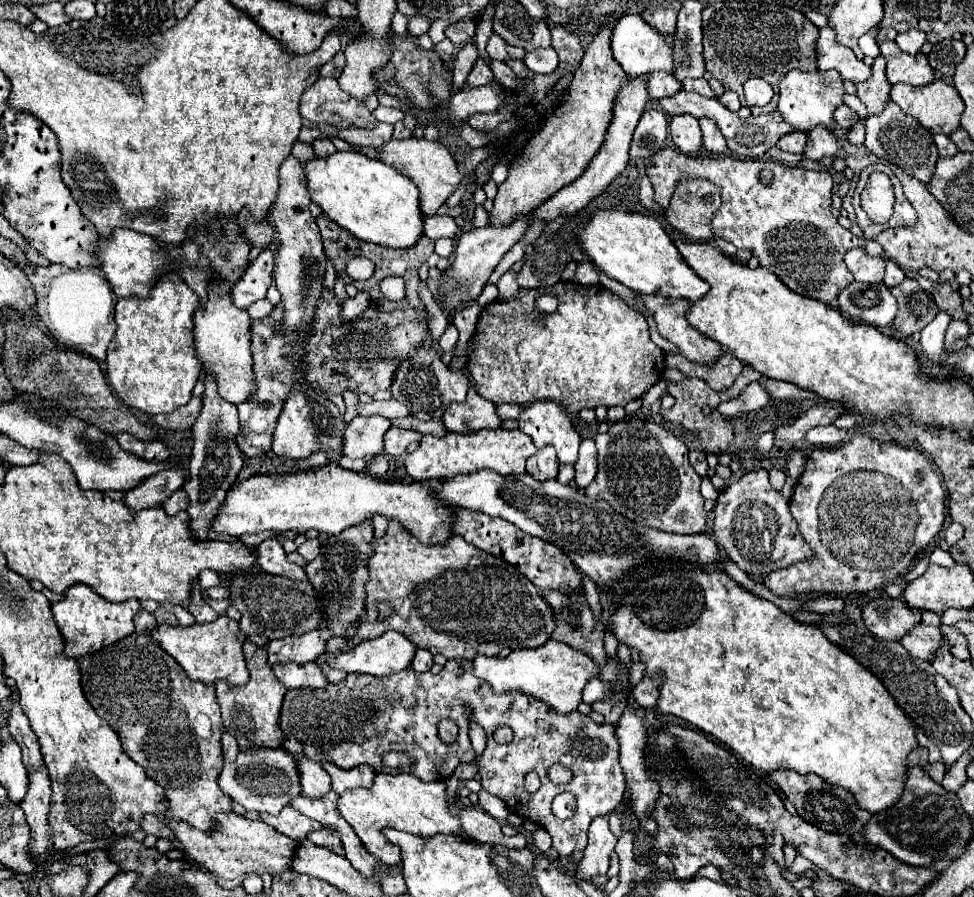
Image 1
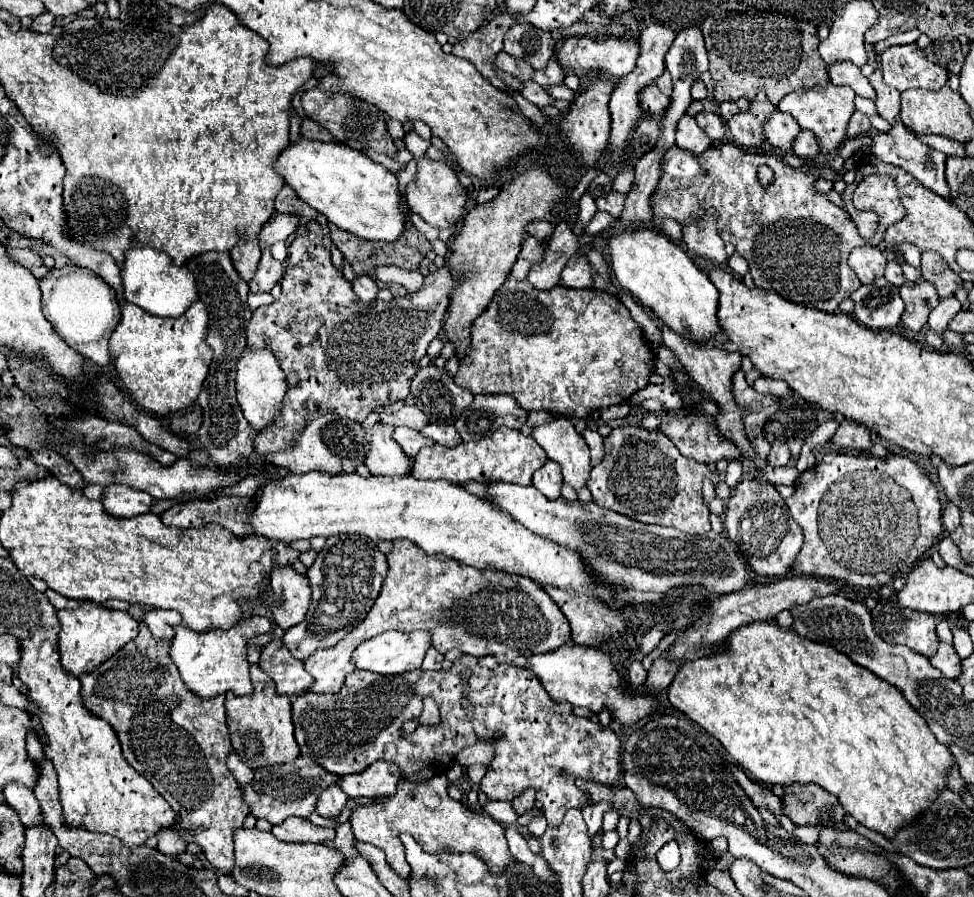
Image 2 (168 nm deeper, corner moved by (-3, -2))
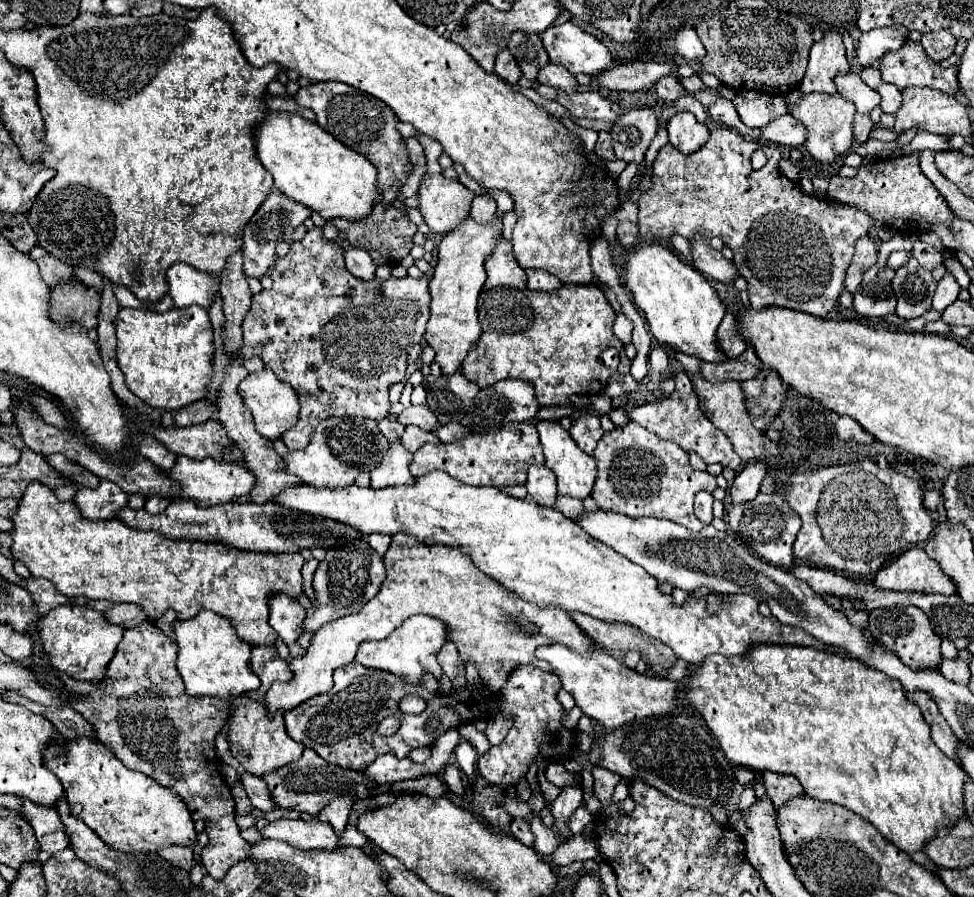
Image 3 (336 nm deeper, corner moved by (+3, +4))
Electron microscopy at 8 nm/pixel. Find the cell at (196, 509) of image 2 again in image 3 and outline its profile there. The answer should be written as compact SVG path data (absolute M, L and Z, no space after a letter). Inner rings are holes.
M149 496L149 498L145 498L145 506L143 506L143 508L145 508L149 514L159 514L159 512L163 512L169 504L171 504L171 500L167 500L167 498Z

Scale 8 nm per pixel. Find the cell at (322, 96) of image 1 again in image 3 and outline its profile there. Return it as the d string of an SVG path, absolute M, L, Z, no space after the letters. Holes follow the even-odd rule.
M315 82L305 88L299 88L295 94L297 104L309 108L317 116L317 124L337 138L347 148L363 154L377 168L377 192L383 194L395 184L409 178L413 172L413 162L405 148L405 140L397 130L399 118L395 112L375 96L357 90L343 82Z

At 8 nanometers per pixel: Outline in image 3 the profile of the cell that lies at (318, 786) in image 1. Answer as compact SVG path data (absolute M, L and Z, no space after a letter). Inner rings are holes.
M335 798L327 808L323 808L323 812L317 814L317 818L321 822L327 822L333 826L333 830L337 834L343 834L345 826L347 826L347 818L349 818L349 812L351 812L351 806L353 806L353 800L347 800L347 798Z

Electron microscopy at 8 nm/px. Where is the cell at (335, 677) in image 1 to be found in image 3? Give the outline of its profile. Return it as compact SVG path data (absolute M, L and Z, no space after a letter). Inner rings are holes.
M395 534L383 562L387 576L377 596L371 598L361 612L343 616L319 628L311 638L305 658L289 662L293 680L271 684L263 698L263 706L269 716L273 716L275 710L291 710L317 694L327 694L333 688L333 672L353 662L357 646L363 640L385 638L395 630L395 626L403 624L403 620L413 614L429 614L449 624L451 642L457 646L459 654L465 656L463 662L473 662L477 666L483 684L493 694L499 694L509 674L523 664L549 672L551 666L545 660L535 658L535 650L543 644L561 642L577 654L597 648L595 642L575 626L567 612L531 608L531 604L519 600L515 592L483 574L467 554L451 546L421 544L413 536Z

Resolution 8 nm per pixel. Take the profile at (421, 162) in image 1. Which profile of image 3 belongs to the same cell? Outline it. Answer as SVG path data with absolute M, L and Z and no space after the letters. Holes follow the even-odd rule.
M435 174L419 186L419 212L433 234L447 234L469 216L473 198L475 194L457 180Z

